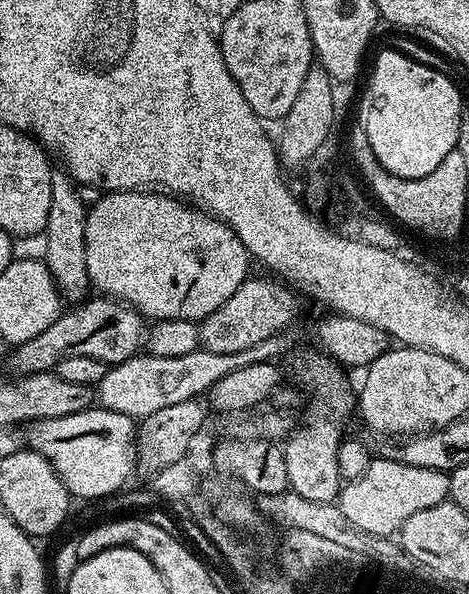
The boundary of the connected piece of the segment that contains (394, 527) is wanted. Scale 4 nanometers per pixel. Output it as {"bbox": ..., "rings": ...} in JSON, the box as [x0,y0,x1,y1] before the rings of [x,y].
{"bbox":[339,458,449,537],"rings":[[[373,458],[359,478],[348,481],[342,487],[339,505],[343,518],[359,530],[367,534],[396,537],[411,514],[419,514],[419,510],[427,510],[427,506],[444,504],[448,498],[449,473]]]}

